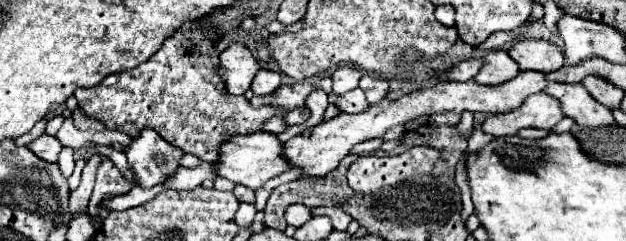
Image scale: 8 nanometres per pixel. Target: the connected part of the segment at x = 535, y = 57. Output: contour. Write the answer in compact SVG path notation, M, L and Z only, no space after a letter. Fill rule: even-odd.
M521 40L515 42L507 54L517 62L519 70L537 70L537 72L555 72L565 64L563 52L559 46L547 40Z

